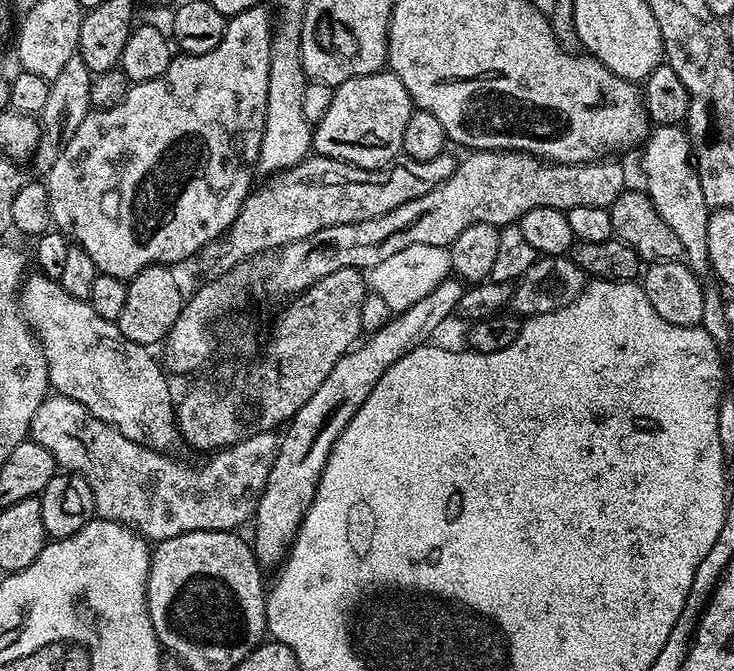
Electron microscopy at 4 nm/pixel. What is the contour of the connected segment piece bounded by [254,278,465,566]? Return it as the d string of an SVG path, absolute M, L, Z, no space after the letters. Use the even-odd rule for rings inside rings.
M447 278L405 312L399 313L382 330L371 333L363 342L357 343L326 374L326 382L314 390L310 402L298 410L298 414L288 421L280 436L280 448L272 463L266 486L262 490L262 498L256 507L254 525L256 524L256 540L254 551L261 565L279 565L287 557L288 549L296 539L296 531L300 528L309 505L316 493L316 484L324 469L328 456L332 452L334 442L346 430L350 418L362 406L372 388L406 354L416 348L423 348L436 332L436 327L449 315L456 311L458 298L462 298L465 285L459 279Z

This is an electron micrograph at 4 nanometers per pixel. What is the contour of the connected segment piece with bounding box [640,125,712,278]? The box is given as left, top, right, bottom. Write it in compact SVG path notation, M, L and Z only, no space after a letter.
M659 125L649 133L640 151L648 196L654 202L658 214L662 215L663 221L678 235L688 268L696 276L707 277L711 273L707 227L712 210L706 206L706 198L699 185L687 131L681 125Z

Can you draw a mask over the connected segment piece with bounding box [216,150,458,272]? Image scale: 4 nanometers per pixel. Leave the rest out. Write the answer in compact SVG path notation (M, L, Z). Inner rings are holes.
M448 150L438 154L438 158L430 158L426 162L404 158L389 164L387 168L359 168L347 164L345 160L310 154L293 168L287 168L286 171L275 173L271 178L265 179L268 181L261 188L259 185L249 192L238 218L234 218L232 227L223 237L224 249L216 260L217 269L225 272L251 256L271 252L302 238L310 238L310 234L318 234L318 230L326 230L330 226L366 222L370 218L390 214L390 210L398 210L398 206L406 206L406 202L414 202L414 198L422 198L422 194L430 194L438 186L442 186L455 174L457 163L457 157L452 157L451 151Z

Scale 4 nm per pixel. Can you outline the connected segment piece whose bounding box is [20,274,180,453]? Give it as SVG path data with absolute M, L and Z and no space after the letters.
M43 274L35 275L29 275L20 289L20 311L44 347L49 385L59 395L86 406L94 418L114 426L114 430L126 434L126 438L145 444L147 448L155 448L158 452L171 453L172 447L180 440L180 429L176 427L176 404L174 396L172 400L172 388L168 385L169 377L161 361L157 357L155 360L145 345L130 342L130 338L126 338L113 321L94 314L87 300L66 294L59 280L51 280Z

